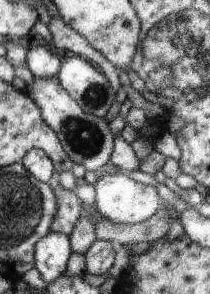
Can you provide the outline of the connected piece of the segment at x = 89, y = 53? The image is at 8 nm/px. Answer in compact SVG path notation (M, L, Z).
M52 16L49 24L49 31L53 38L53 46L61 50L73 52L77 56L82 56L89 61L94 62L99 69L103 69L103 73L107 75L107 78L111 81L111 85L115 85L115 89L119 89L118 74L120 71L115 68L115 65L111 61L107 61L85 37L82 37L77 31L72 30L65 21L61 18Z

